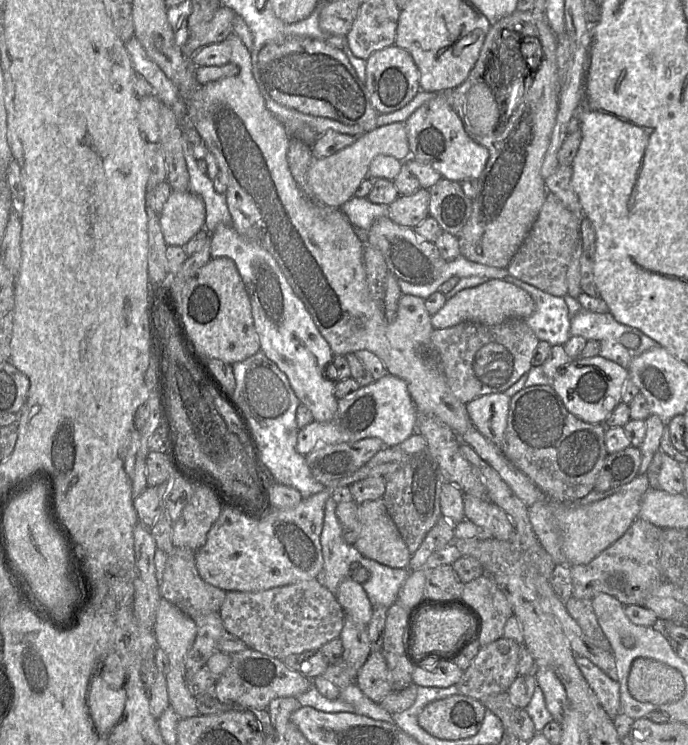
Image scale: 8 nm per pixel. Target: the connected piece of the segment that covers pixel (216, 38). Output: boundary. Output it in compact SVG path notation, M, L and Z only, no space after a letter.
M220 6L213 19L196 25L189 31L186 43L181 48L183 55L190 57L201 47L219 43L233 33L233 21L236 13L227 6Z

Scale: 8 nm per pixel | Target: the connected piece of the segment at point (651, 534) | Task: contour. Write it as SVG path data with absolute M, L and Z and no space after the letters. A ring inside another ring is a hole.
M637 518L626 532L602 551L590 563L570 567L573 596L593 599L598 594L609 594L624 606L644 606L654 589L663 580L658 567L660 536L663 529Z

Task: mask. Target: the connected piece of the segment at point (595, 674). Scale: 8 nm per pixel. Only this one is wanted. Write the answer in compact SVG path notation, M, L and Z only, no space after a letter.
M577 657L577 664L590 688L611 719L620 712L620 685L589 659Z

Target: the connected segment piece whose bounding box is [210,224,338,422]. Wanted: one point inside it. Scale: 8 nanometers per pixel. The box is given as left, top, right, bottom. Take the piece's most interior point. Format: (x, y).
(287, 334)

